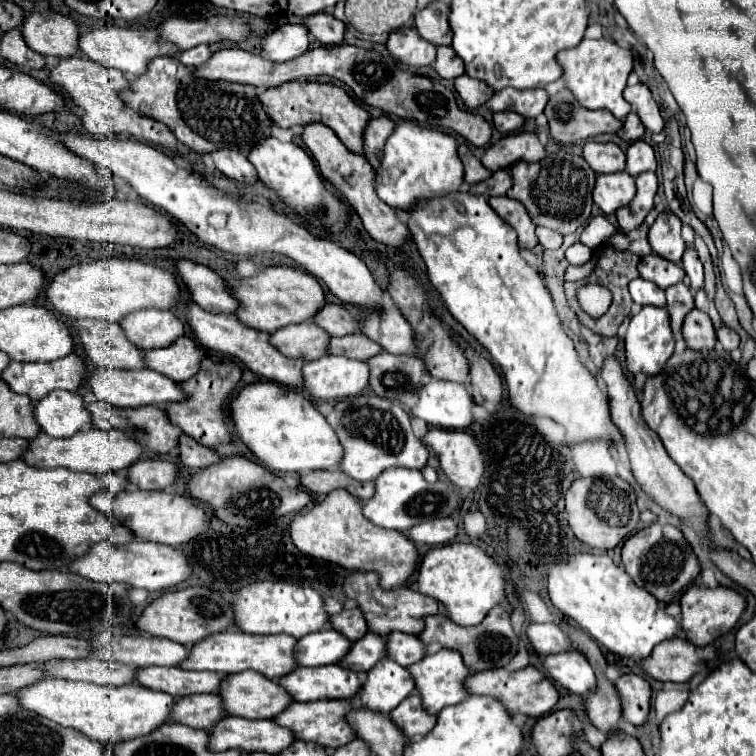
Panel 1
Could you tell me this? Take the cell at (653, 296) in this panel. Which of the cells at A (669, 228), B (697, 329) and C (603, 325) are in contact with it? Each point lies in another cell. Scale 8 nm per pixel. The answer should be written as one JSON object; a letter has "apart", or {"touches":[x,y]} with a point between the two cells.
{"A":"apart","B":"apart","C":{"touches":[628,288]}}

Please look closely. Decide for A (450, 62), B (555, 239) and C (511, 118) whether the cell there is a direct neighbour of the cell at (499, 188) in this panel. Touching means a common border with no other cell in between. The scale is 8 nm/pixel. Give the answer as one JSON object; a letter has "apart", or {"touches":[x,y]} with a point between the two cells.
{"A":"apart","B":"apart","C":"apart"}

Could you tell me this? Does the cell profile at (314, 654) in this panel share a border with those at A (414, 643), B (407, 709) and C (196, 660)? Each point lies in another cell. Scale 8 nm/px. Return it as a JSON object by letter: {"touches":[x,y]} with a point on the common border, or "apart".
{"A":"apart","B":"apart","C":{"touches":[295,654]}}

